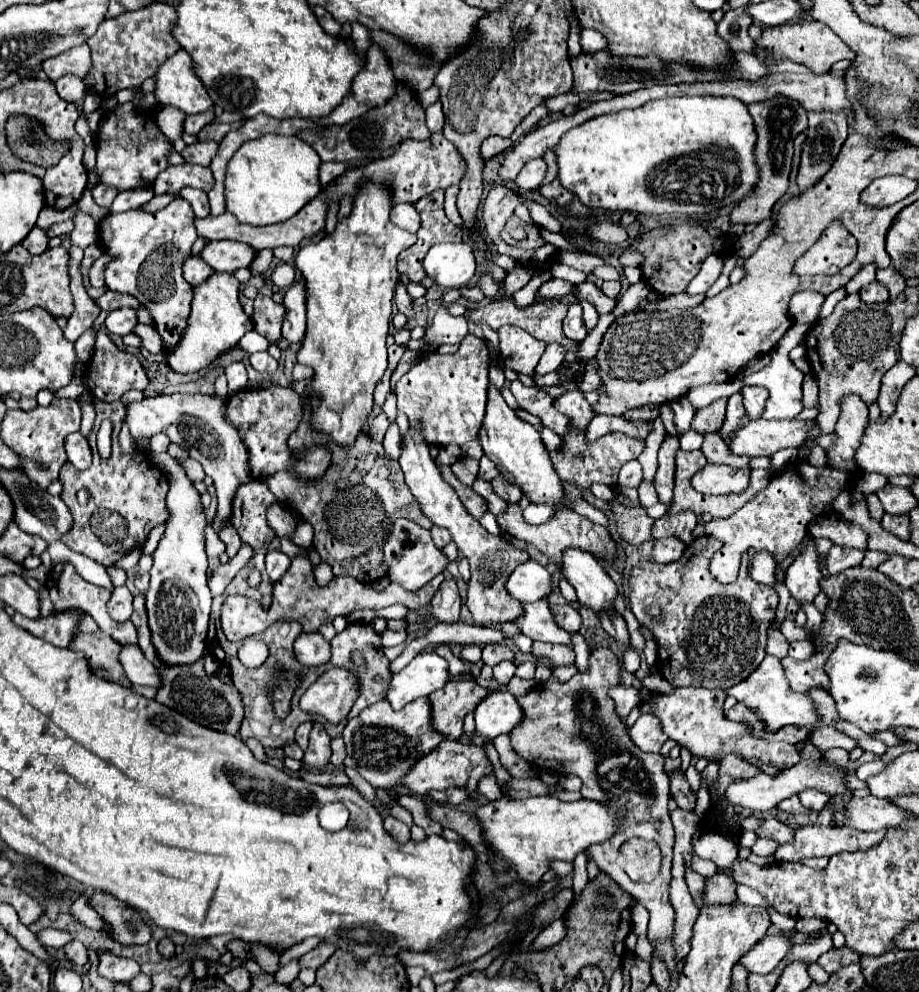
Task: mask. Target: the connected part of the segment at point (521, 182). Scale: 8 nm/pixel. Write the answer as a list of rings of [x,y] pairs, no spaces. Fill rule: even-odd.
[[[535,158],[535,160],[529,160],[523,166],[523,170],[519,172],[515,182],[517,182],[519,190],[533,190],[533,188],[537,188],[543,182],[545,174],[547,174],[545,160],[543,158]]]

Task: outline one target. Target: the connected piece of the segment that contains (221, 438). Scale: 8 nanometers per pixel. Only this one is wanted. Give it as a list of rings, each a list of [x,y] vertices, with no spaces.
[[[159,394],[149,396],[139,402],[129,402],[125,406],[127,414],[123,424],[127,424],[131,436],[135,440],[139,438],[151,438],[159,432],[167,434],[171,442],[185,446],[185,450],[191,454],[191,458],[197,458],[201,462],[207,476],[213,478],[217,488],[217,514],[213,522],[209,524],[215,534],[221,534],[221,530],[227,526],[227,520],[231,518],[231,500],[241,482],[249,482],[251,474],[245,466],[245,446],[241,446],[241,438],[237,438],[237,430],[227,426],[225,422],[225,400],[217,396],[205,396],[205,394]]]

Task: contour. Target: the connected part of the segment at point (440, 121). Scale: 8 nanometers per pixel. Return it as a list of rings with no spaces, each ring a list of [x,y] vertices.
[[[435,102],[433,106],[429,106],[425,110],[427,114],[427,126],[433,134],[441,132],[443,130],[443,124],[445,124],[445,116],[443,116],[443,108],[441,108],[441,102]]]

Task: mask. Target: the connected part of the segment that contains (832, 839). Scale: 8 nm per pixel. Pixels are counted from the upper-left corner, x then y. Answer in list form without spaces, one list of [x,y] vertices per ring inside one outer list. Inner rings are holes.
[[[807,824],[795,832],[793,844],[779,846],[775,852],[777,862],[801,862],[811,856],[833,856],[845,850],[867,850],[875,846],[885,832],[859,832],[843,826],[817,826]]]

